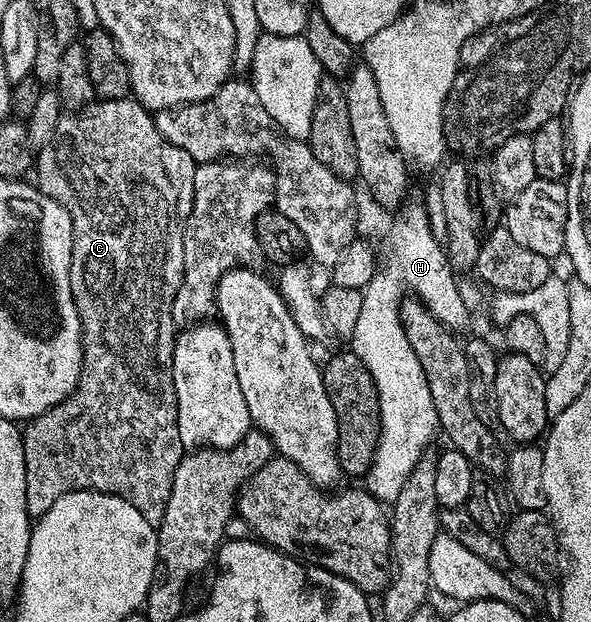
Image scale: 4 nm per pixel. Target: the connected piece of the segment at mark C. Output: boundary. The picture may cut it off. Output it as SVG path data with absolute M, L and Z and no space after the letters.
M102 100L88 104L77 112L66 111L59 118L59 126L55 126L55 134L46 148L40 149L35 156L36 187L40 188L47 198L59 202L71 214L73 227L73 253L71 254L71 292L75 294L75 306L81 318L81 341L83 342L83 366L77 389L63 402L59 402L51 410L39 414L28 421L23 428L25 442L25 473L27 474L27 510L30 517L36 518L47 514L51 506L63 494L71 494L79 490L106 492L112 496L123 498L147 518L154 526L163 522L163 514L167 514L167 502L171 498L171 482L175 482L175 470L179 466L186 448L179 442L179 426L177 425L177 395L173 385L173 345L175 343L175 325L173 323L173 303L175 294L183 278L183 238L185 223L193 209L195 194L195 170L197 161L187 154L187 150L179 150L179 146L171 146L153 121L154 113L144 108L138 100Z

